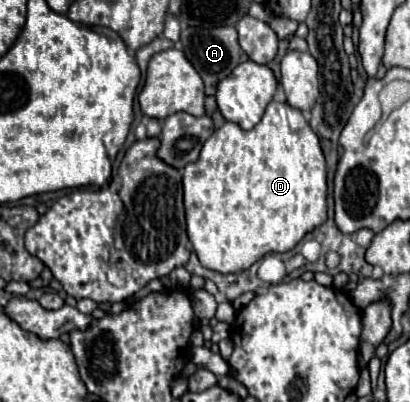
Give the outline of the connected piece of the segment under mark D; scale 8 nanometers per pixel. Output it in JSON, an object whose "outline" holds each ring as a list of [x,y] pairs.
{"outline":[[[269,102],[261,122],[251,130],[241,130],[225,122],[203,144],[197,162],[183,172],[187,236],[201,264],[221,274],[237,274],[271,252],[291,250],[305,234],[327,220],[327,168],[319,138],[303,118],[301,110],[287,102]]]}

